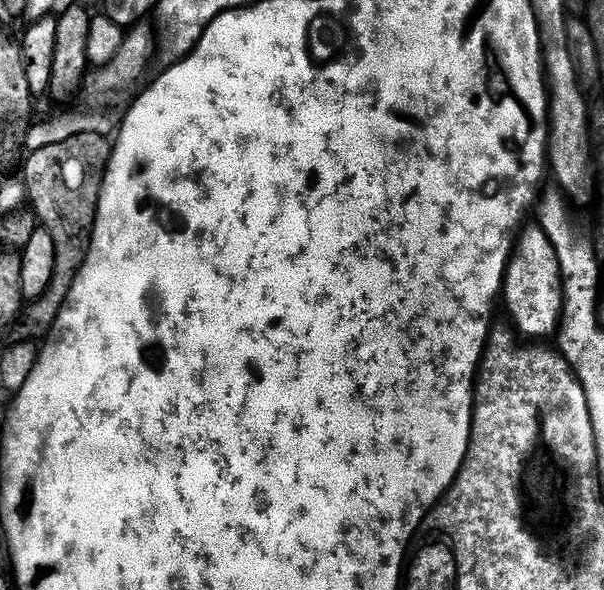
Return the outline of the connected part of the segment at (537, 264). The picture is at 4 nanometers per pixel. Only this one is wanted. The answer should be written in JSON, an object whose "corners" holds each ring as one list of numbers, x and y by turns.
{"corners":[[538,225,526,228,517,236,505,268,504,283,502,286,502,297,506,299,506,307,514,321,515,330,528,339,544,339,544,336,552,334,559,326,560,309,563,305,561,295,560,265,557,262,556,252,553,245,549,243,548,236,541,231]]}

